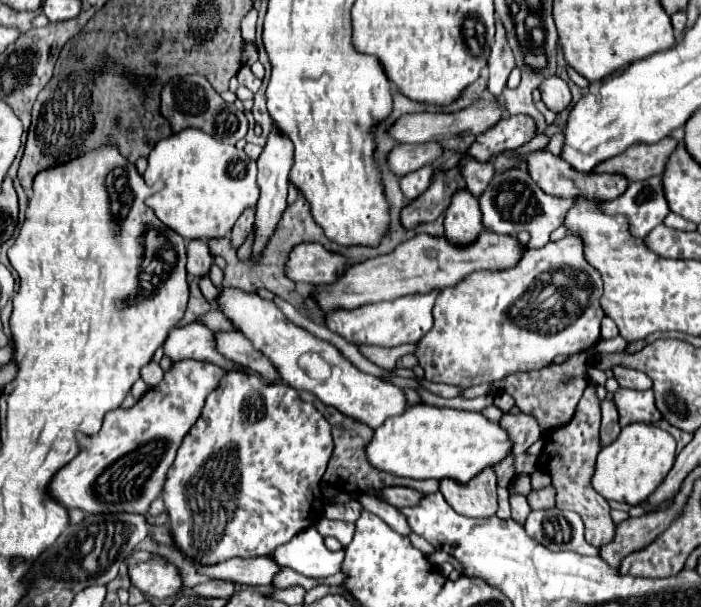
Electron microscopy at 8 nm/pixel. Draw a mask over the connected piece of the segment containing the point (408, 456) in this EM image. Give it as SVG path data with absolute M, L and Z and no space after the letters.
M428 403L408 405L402 415L390 417L374 429L372 441L366 443L364 453L372 467L410 479L456 479L468 483L478 471L496 465L512 449L506 431L488 421L482 413L436 407Z

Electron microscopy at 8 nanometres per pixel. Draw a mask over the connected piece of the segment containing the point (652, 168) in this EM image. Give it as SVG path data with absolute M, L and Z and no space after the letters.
M666 137L660 143L652 143L650 147L630 147L622 155L608 159L602 167L594 167L596 173L618 173L624 175L628 181L644 181L656 175L662 175L662 167L670 151L676 147L676 139Z

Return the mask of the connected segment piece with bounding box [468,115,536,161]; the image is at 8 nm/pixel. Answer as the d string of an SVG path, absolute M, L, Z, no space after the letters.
M528 115L500 119L494 127L476 137L468 153L474 159L488 161L492 155L508 149L518 149L536 137L536 121Z

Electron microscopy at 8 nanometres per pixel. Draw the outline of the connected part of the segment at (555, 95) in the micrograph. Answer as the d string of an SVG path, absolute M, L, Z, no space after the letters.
M552 75L546 79L546 83L540 85L540 93L542 93L542 101L546 103L548 109L552 109L554 113L560 113L562 109L566 109L572 101L570 95L570 87L564 79L560 79L558 75Z

